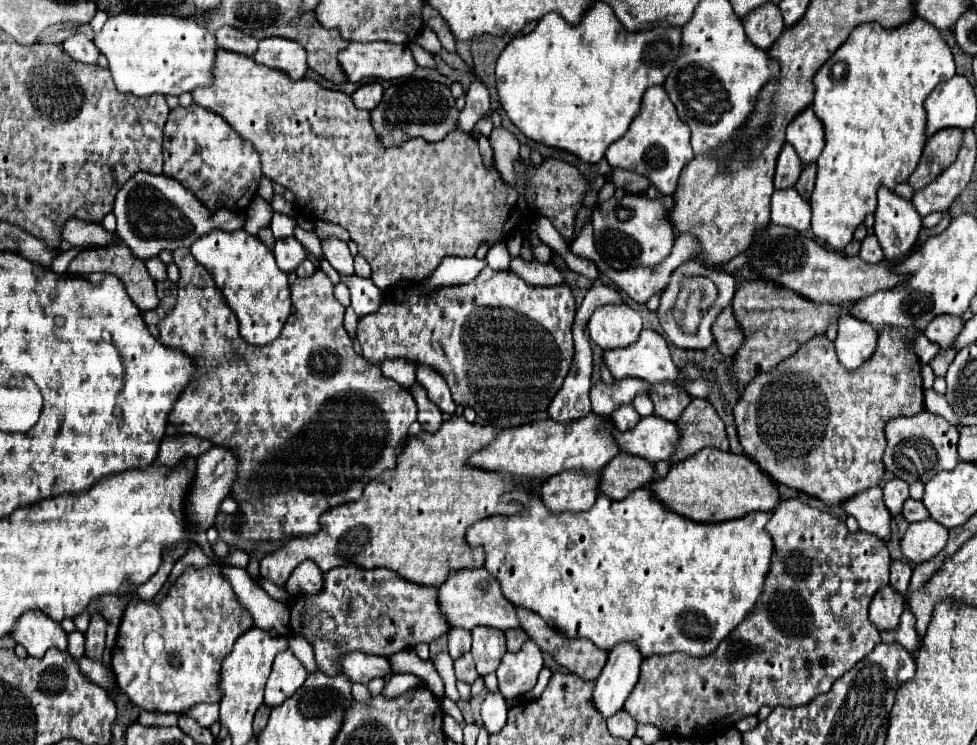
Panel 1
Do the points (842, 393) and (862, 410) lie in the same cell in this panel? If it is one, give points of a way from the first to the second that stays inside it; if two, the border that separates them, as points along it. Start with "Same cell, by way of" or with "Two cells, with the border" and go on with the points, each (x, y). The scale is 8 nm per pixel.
Same cell, by way of (848, 407)

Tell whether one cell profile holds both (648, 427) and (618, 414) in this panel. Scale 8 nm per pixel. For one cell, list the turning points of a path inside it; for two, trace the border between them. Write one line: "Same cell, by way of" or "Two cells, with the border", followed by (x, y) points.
Two cells, with the border (612, 424), (616, 424), (616, 427), (618, 427), (620, 431), (626, 432), (636, 427), (636, 425), (640, 422), (641, 418)

